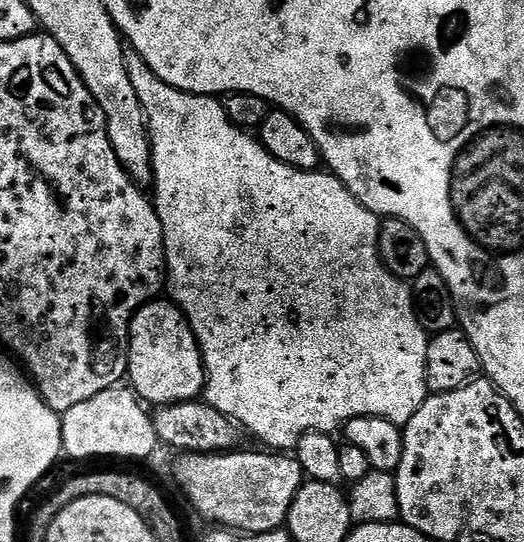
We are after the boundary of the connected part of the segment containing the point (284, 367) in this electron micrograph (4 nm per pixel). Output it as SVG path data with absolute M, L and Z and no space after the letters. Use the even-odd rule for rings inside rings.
M125 47L124 61L130 82L134 82L134 94L138 94L138 102L142 102L144 116L148 119L148 137L152 143L152 184L156 188L154 203L164 235L166 284L169 289L172 287L171 299L188 319L200 343L205 374L203 399L214 406L214 410L238 421L251 439L253 436L261 440L265 444L261 445L268 450L295 449L307 432L336 434L345 424L363 416L386 418L401 426L408 424L430 395L426 378L426 350L430 336L412 309L411 287L390 274L380 260L378 234L381 217L362 206L362 202L346 190L335 174L327 170L303 172L278 162L278 158L268 153L251 131L230 122L223 103L217 97L183 92L162 82L133 48Z

